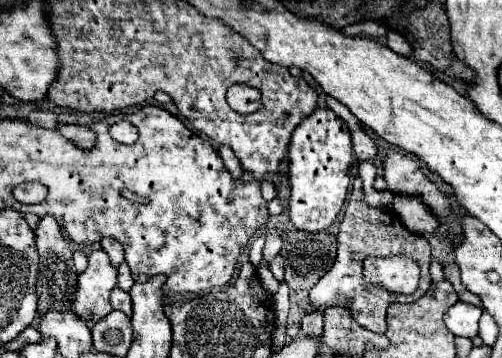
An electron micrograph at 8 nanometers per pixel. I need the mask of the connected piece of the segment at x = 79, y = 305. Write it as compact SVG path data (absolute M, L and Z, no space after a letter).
M94 249L88 255L88 267L78 275L76 295L70 311L78 315L88 327L96 325L112 311L110 293L116 285L116 267L110 263L108 253Z

